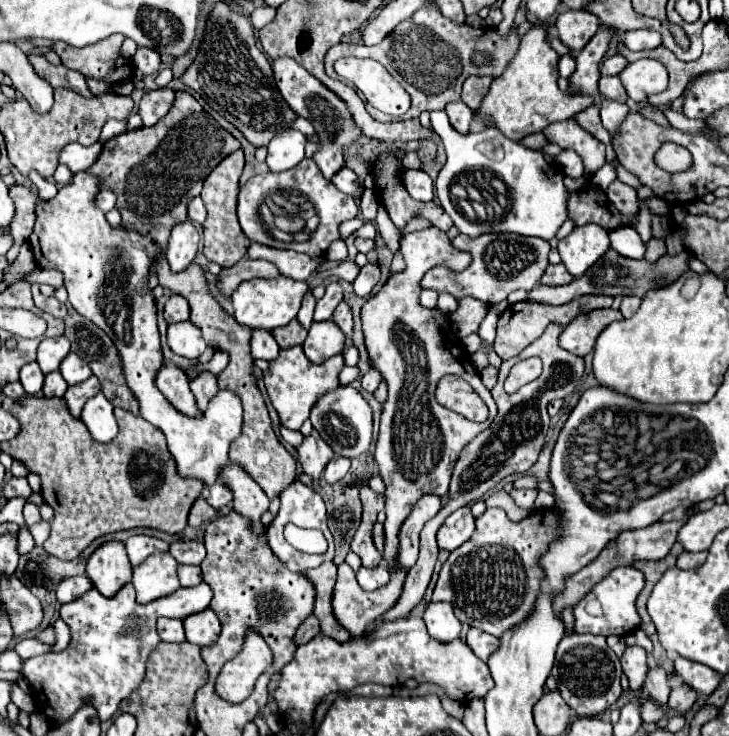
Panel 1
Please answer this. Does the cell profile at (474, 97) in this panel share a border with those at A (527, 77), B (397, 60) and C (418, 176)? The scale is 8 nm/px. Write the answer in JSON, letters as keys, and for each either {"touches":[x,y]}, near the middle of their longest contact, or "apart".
{"A":{"touches":[484,96]},"B":{"touches":[474,75]},"C":"apart"}

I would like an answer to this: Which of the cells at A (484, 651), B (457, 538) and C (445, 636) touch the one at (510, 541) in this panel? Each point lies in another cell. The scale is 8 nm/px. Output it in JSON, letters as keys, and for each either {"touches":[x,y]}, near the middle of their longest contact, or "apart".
{"A":{"touches":[485,631]},"B":{"touches":[468,538]},"C":{"touches":[451,606]}}

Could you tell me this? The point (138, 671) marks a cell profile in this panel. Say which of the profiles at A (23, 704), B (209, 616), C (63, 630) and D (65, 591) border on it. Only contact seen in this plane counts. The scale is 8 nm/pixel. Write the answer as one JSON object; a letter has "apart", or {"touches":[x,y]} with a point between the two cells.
{"A":{"touches":[33,701]},"B":{"touches":[195,613]},"C":{"touches":[70,636]},"D":{"touches":[79,597]}}

